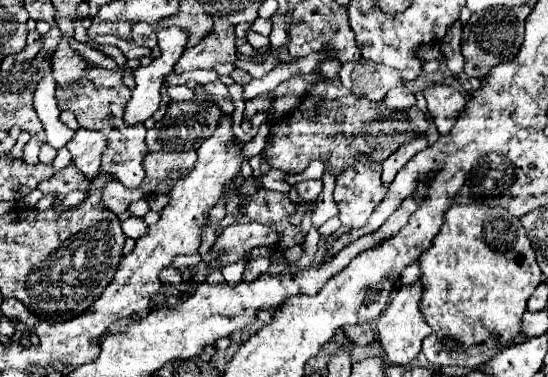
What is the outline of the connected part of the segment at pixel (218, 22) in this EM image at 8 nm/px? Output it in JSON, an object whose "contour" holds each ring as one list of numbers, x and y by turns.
{"contour":[[212,16,214,28,206,40,200,40,194,48,186,48,182,58,176,62,174,70,186,72,192,68,210,68,218,74,230,74,236,70,238,48,236,48,236,34,234,26,228,24,220,16]]}

